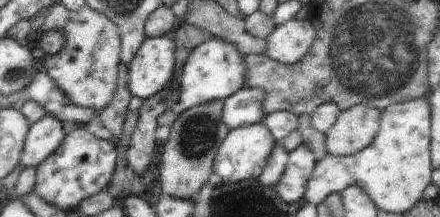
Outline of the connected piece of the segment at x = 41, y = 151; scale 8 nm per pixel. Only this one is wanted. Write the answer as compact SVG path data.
M52 115L42 117L32 124L23 144L23 151L18 165L22 169L40 166L46 157L56 152L64 137L67 124Z

